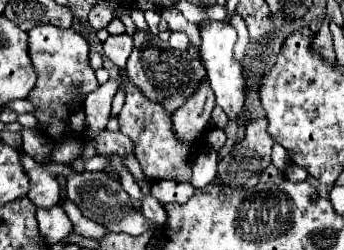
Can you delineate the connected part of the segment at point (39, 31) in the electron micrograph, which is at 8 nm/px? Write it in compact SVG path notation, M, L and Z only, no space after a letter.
M38 25L28 33L28 55L32 59L34 71L38 75L36 89L30 91L28 101L34 103L40 125L36 127L40 133L48 135L50 139L60 139L62 135L82 135L84 133L84 107L82 101L74 99L74 87L82 87L82 95L88 95L98 87L94 77L94 69L88 63L88 41L76 33L74 29L60 29L54 25Z

